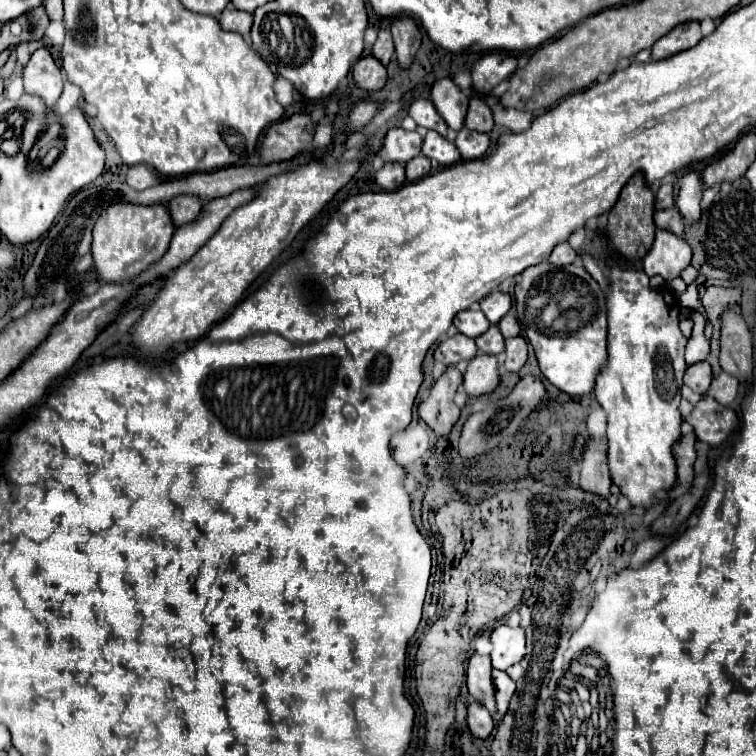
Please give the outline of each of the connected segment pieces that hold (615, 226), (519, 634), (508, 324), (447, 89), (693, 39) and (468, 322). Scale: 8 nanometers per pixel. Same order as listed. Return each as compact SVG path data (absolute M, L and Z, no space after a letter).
M636 173L624 187L624 191L620 193L620 199L616 201L616 205L612 207L610 215L608 215L608 239L612 243L612 247L616 251L620 251L622 257L626 257L628 261L640 261L648 247L652 245L654 239L654 191L650 189L650 185L646 183L642 173Z
M500 625L492 633L492 667L506 671L518 663L526 653L526 639L522 627Z
M508 313L508 315L498 323L498 327L500 327L500 331L502 331L502 335L504 335L506 339L520 335L520 325L518 325L518 321L516 321L516 317L514 317L512 313Z
M452 79L436 81L430 97L446 125L454 131L460 131L464 127L464 117L468 111L468 97L454 85L454 81Z
M684 23L680 27L674 27L668 35L664 35L652 45L652 59L660 61L670 55L676 55L684 49L694 47L700 39L702 39L700 23Z
M470 309L460 311L454 317L454 325L462 335L466 335L470 339L476 339L478 335L482 335L490 327L490 323L482 311L470 311Z

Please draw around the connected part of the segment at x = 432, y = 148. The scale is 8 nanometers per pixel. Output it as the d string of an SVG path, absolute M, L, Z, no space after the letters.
M428 131L428 135L424 137L422 153L430 159L436 159L440 165L452 165L460 161L460 151L456 149L456 145L446 141L436 131Z

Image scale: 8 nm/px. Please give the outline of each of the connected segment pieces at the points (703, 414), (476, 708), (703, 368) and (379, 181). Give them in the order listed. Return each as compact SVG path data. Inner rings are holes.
M702 397L686 421L694 427L698 441L712 447L722 445L738 425L738 417L732 409L720 405L712 397Z
M470 699L470 703L468 703L466 721L468 721L468 727L470 727L472 735L478 737L478 739L486 739L494 729L494 723L492 723L492 717L490 717L488 709L474 699Z
M706 361L690 365L686 369L684 385L688 385L694 393L704 395L708 391L708 387L710 387L710 381L712 381L712 369L710 369L710 365Z
M386 163L378 173L376 173L376 185L386 189L386 191L394 191L396 187L402 187L406 181L404 175L404 163Z

